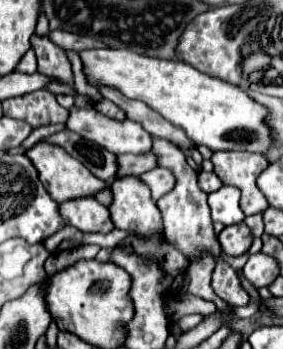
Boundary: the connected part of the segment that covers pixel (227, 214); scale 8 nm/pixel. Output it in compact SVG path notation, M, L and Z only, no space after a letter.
M222 186L220 190L208 194L208 206L212 210L212 220L226 226L238 224L244 220L244 214L238 206L240 190L234 186Z

